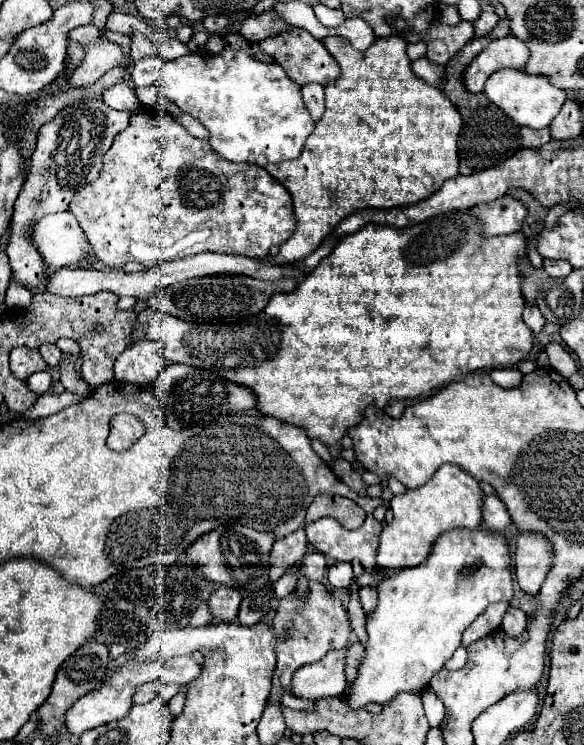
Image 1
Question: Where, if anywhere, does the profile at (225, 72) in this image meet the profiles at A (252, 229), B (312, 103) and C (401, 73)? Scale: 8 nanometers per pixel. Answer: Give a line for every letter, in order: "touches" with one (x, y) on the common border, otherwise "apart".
A: touches (231, 160)
B: touches (305, 105)
C: touches (300, 152)

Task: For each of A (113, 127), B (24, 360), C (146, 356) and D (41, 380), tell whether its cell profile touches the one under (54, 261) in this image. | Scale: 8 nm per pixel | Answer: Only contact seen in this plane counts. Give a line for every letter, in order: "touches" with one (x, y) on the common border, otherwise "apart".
A: touches (31, 237)
B: apart
C: apart
D: apart

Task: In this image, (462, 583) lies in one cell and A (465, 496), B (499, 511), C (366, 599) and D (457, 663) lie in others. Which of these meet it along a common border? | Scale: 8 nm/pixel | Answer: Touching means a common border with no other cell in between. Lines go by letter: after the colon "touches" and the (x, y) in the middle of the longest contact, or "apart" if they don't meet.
A: touches (433, 543)
B: touches (490, 530)
C: touches (376, 602)
D: touches (451, 656)

